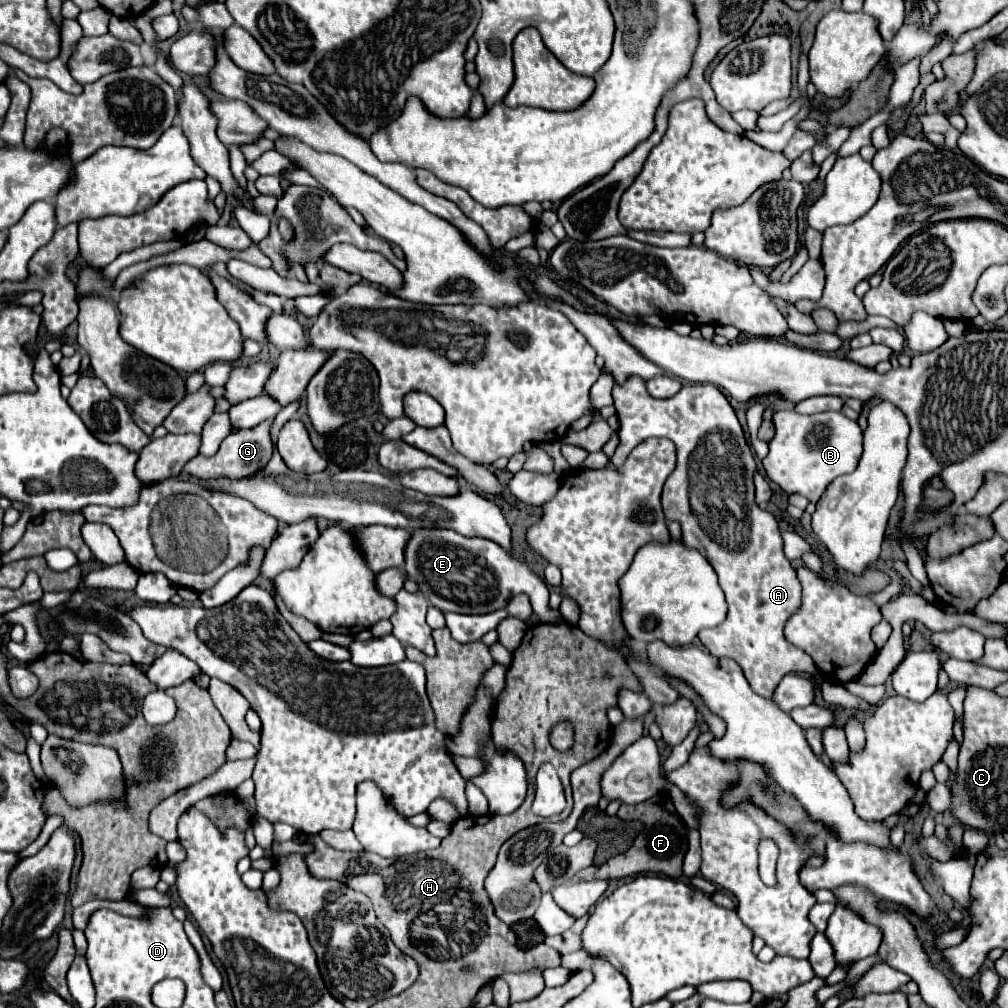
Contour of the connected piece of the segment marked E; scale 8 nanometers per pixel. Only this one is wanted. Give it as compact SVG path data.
M416 528L406 542L404 570L430 604L442 612L486 614L492 612L492 590L524 590L542 622L552 620L544 580L540 580L528 564L512 558L492 540L466 538L446 528Z

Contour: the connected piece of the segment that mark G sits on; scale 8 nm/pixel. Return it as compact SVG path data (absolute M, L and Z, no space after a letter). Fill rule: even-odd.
M266 420L250 430L234 430L232 434L228 434L224 438L224 442L220 444L218 452L212 458L204 458L204 456L196 456L192 458L182 474L190 476L190 478L200 478L200 480L218 480L218 478L228 478L228 480L244 480L250 478L254 474L258 474L272 458L272 438L270 438L270 426L272 420Z

